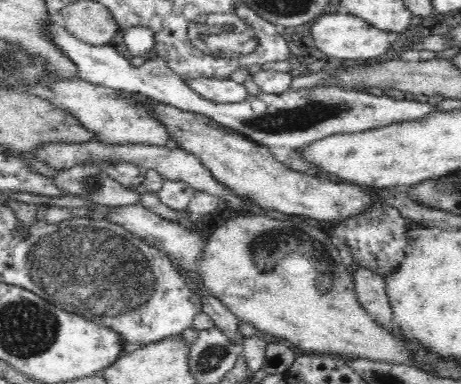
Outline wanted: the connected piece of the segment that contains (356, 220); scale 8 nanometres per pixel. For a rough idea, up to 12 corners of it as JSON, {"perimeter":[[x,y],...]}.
{"perimeter":[[376,202],[330,236],[384,280],[405,259],[398,209]]}

